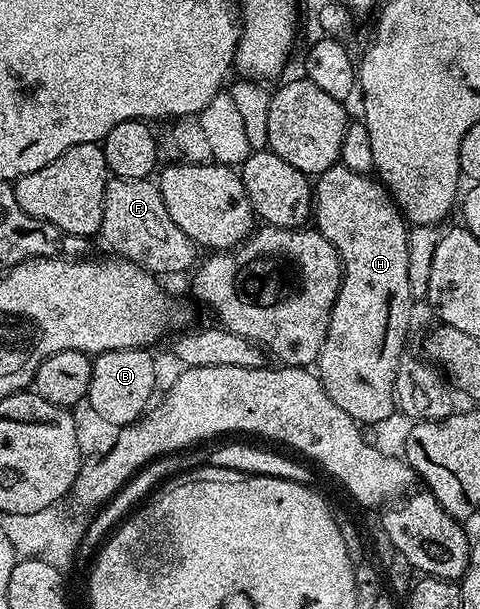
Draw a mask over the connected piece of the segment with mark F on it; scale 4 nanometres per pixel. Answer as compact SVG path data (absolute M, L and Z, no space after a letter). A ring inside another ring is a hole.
M150 178L107 180L103 220L99 226L101 239L112 247L116 256L136 263L156 276L171 275L174 271L190 272L196 266L197 245L169 217L158 186Z

